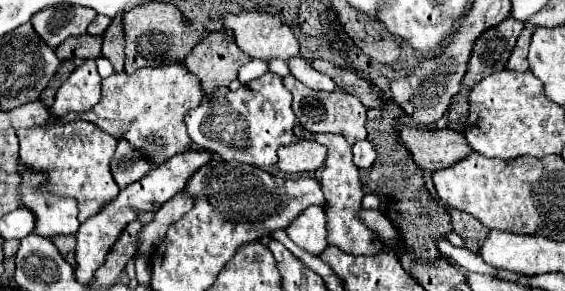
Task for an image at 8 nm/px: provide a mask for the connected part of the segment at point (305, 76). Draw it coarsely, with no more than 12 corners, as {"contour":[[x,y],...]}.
{"contour":[[289,58],[291,74],[313,90],[335,90],[335,82],[307,60]]}

